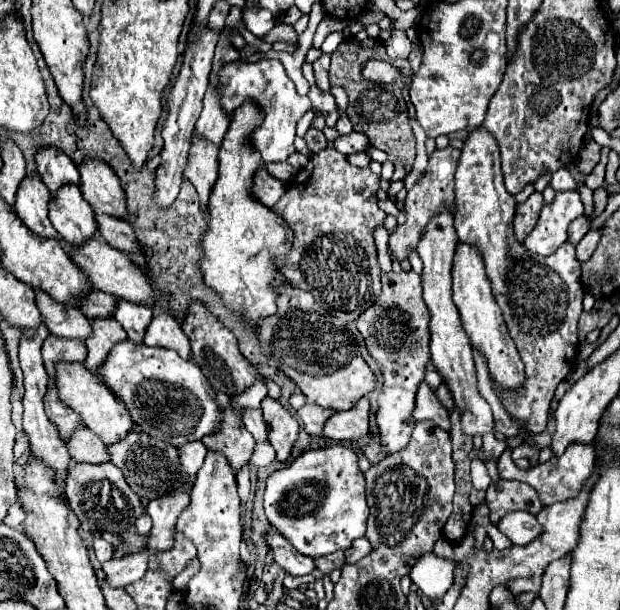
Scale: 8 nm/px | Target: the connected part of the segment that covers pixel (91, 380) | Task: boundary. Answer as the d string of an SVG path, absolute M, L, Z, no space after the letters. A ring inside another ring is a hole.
M59 363L57 365L57 389L61 401L65 401L73 411L79 413L85 427L91 429L105 445L113 445L127 437L129 431L133 431L135 423L129 417L129 411L121 397L117 397L99 375L85 369L83 363Z

